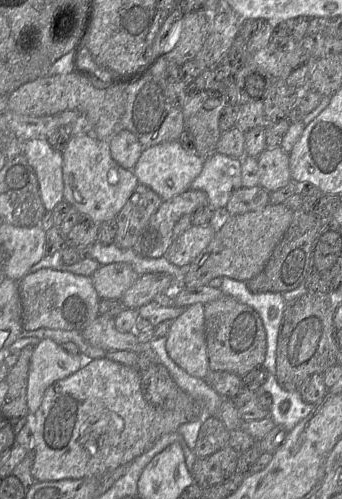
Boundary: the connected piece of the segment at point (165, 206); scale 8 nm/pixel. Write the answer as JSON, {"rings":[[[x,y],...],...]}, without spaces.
{"rings":[[[189,189],[171,200],[163,201],[159,210],[151,217],[132,250],[143,258],[166,258],[172,245],[176,223],[187,215],[207,206],[204,191]]]}

